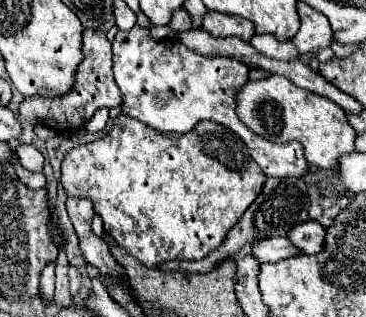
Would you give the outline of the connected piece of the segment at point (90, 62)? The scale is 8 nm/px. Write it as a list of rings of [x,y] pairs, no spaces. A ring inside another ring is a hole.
[[[92,29],[84,31],[82,41],[84,41],[82,51],[86,57],[84,57],[82,65],[78,67],[74,89],[70,93],[66,93],[66,97],[58,97],[58,99],[42,99],[42,97],[24,99],[20,105],[20,119],[28,119],[34,125],[46,125],[46,127],[52,127],[62,133],[72,133],[72,131],[78,131],[80,127],[84,127],[100,107],[110,109],[110,107],[122,105],[122,93],[112,75],[110,41],[106,39],[104,33],[92,31]]]

